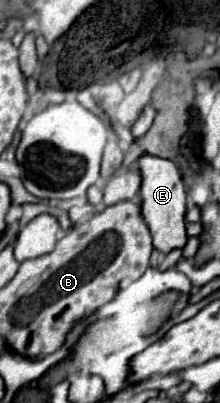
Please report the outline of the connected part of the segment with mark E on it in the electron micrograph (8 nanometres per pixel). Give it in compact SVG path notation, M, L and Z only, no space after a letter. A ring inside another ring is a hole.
M143 155L139 159L139 169L143 175L141 211L143 211L143 217L149 225L149 231L153 235L153 247L161 253L169 253L173 249L183 249L189 239L187 237L187 223L185 223L187 195L185 195L185 187L183 187L177 165L173 161L161 159L161 157Z

